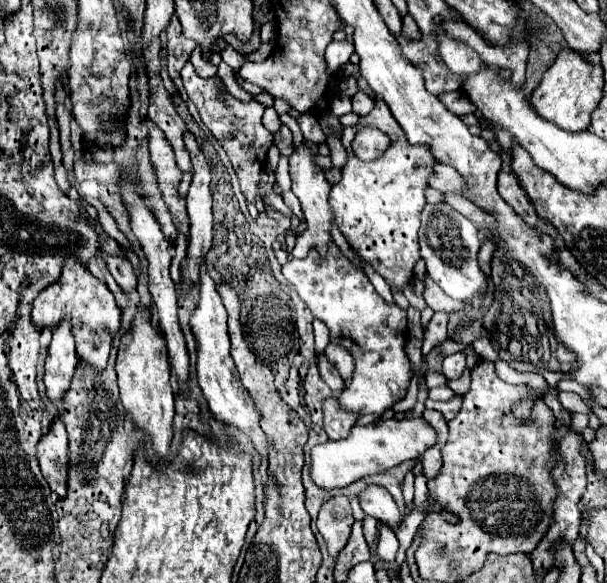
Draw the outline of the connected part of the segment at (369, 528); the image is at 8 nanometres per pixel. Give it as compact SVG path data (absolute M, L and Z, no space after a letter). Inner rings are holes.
M366 515L363 520L363 532L367 543L375 546L379 536L379 522L375 518Z

